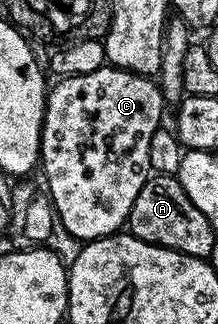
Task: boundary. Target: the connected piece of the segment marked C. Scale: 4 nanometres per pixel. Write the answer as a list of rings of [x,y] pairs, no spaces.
[[[103,66],[94,70],[92,73],[78,74],[77,76],[65,76],[57,79],[57,84],[51,85],[50,91],[46,96],[44,105],[44,125],[40,135],[40,163],[39,167],[44,168],[44,180],[48,183],[47,195],[50,197],[50,203],[54,209],[55,215],[63,222],[70,235],[76,236],[81,242],[90,240],[101,240],[103,236],[110,236],[119,233],[125,227],[130,206],[134,206],[134,198],[138,198],[138,190],[148,180],[150,169],[148,159],[150,158],[150,138],[154,138],[156,129],[161,127],[162,120],[160,115],[166,109],[166,101],[163,92],[160,91],[160,85],[153,77],[140,76],[137,72],[127,72],[121,68]]]

